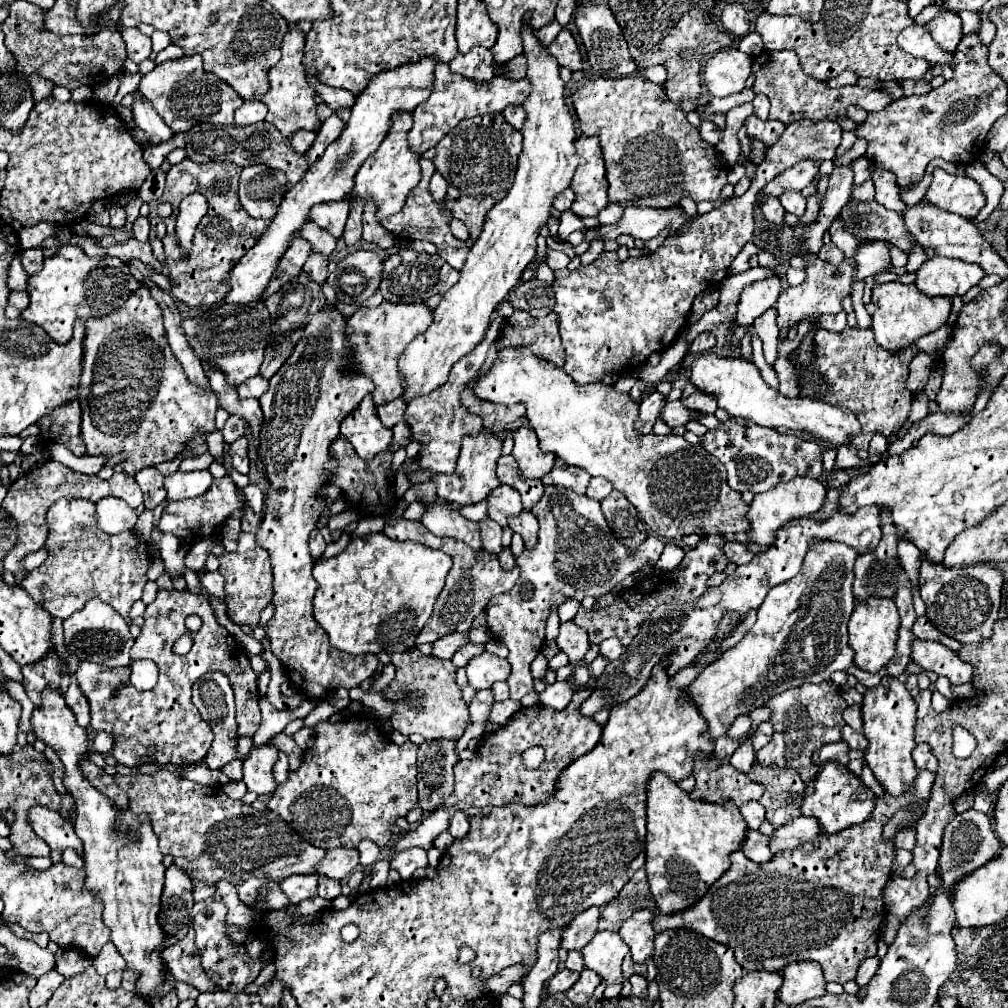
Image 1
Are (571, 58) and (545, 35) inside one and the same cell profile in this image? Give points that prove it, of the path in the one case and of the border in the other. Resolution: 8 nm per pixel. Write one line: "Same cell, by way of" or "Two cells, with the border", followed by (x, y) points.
Two cells, with the border (547, 48), (556, 39), (556, 36), (560, 33), (560, 30), (562, 30), (563, 28)

